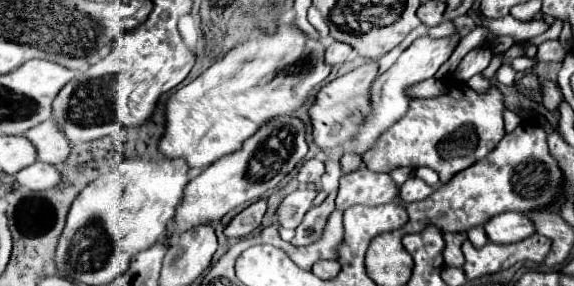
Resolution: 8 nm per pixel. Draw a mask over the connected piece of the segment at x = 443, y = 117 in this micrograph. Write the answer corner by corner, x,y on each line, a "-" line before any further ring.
447,80
447,84
449,84
447,96
411,102
409,112
399,122
395,122
385,134
381,134
377,144
371,150
367,150
363,156
363,162
369,170
389,172
397,166
409,166
409,168
429,166
439,174
441,182
447,182
453,174
485,158
497,146
497,142
505,136
505,128
503,128
503,108
505,106
503,106
501,92
497,88
491,88
489,94
477,94
469,86
457,84
453,80

